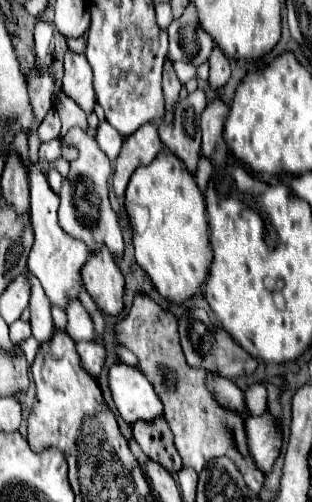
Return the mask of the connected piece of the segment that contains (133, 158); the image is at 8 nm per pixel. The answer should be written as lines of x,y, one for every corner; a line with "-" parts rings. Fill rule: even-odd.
148,122
142,128
138,128
134,134
124,138
122,152
118,160
114,162
114,192
118,198
124,196
126,184
130,180
130,174
144,164
150,164
152,158
160,152
162,142
158,136
156,122

